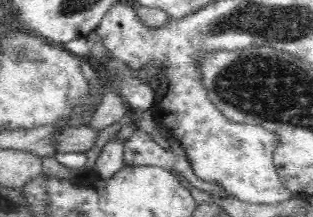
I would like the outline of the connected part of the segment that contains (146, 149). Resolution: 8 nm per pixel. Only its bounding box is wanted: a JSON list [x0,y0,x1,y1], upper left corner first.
[124,126,224,194]

